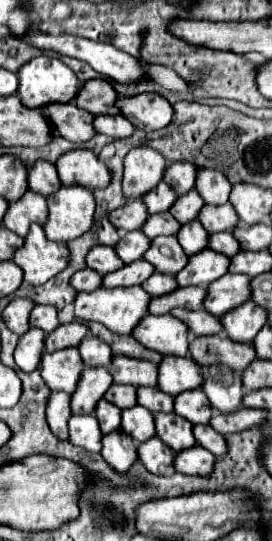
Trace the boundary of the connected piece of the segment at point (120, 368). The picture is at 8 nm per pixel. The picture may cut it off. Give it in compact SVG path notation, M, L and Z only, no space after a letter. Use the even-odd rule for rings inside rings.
M125 355L115 357L109 365L113 373L113 383L133 385L133 387L157 387L157 365L149 361L133 361Z

